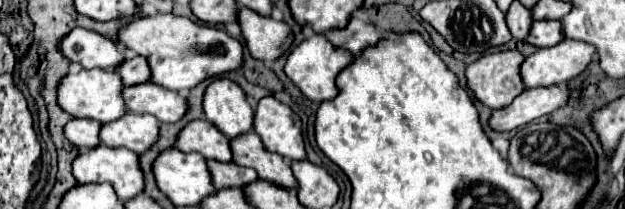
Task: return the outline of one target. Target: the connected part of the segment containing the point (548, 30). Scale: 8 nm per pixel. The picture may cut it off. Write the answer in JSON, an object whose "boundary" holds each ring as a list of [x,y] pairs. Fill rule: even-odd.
{"boundary":[[[534,21],[524,43],[536,45],[536,47],[550,47],[560,39],[562,39],[560,21]]]}

